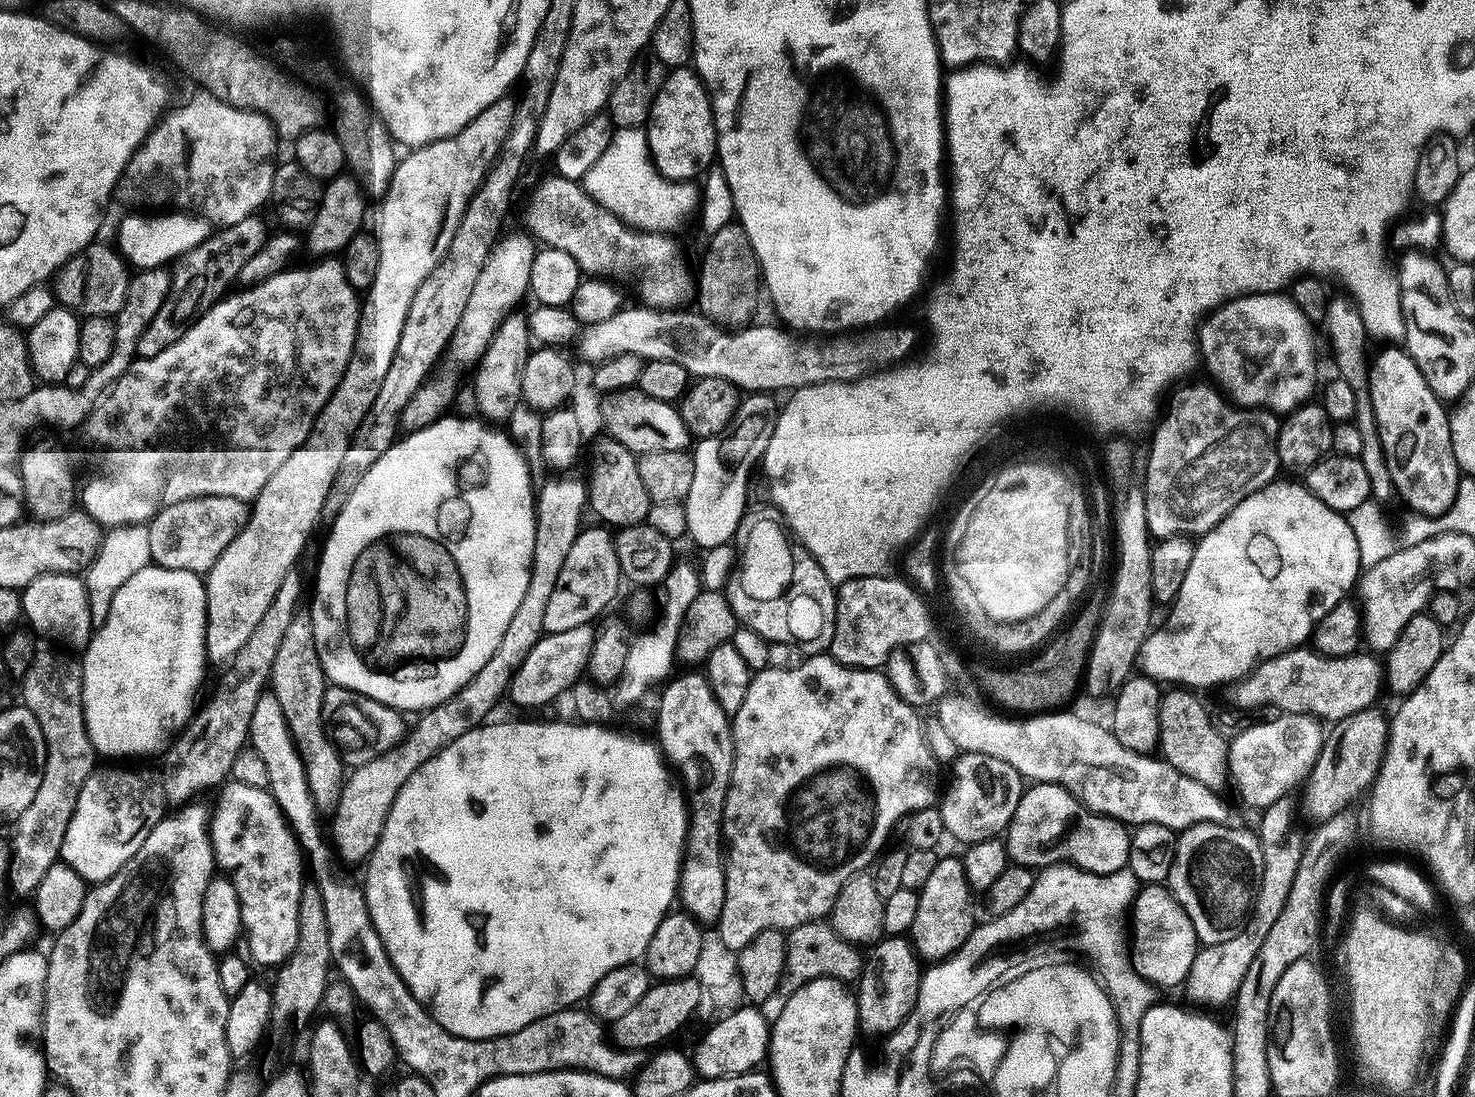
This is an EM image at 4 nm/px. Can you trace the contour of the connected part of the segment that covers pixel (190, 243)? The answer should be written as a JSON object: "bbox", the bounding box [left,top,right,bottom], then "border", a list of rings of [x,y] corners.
{"bbox":[118,210,214,270],"border":[[[172,210],[167,214],[128,214],[120,224],[120,245],[118,251],[133,269],[143,270],[145,268],[158,268],[167,265],[167,260],[175,261],[183,257],[184,253],[192,248],[197,248],[204,240],[213,235],[214,228],[203,216],[189,214],[183,210]]]}

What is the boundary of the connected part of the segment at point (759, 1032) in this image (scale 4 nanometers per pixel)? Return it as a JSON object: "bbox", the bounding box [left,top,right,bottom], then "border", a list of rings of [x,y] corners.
{"bbox":[694,1006,770,1080],"border":[[[747,1006],[729,1014],[725,1020],[717,1019],[713,1027],[700,1040],[694,1052],[694,1068],[703,1079],[717,1080],[723,1076],[737,1076],[751,1072],[765,1063],[770,1052],[770,1024],[759,1007]]]}

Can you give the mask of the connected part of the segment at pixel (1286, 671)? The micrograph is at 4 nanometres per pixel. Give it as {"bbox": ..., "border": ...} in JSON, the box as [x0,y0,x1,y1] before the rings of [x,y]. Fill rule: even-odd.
{"bbox":[1231,646,1382,722],"border":[[[1301,646],[1269,656],[1235,681],[1231,703],[1249,710],[1280,708],[1276,710],[1284,714],[1307,712],[1328,722],[1341,720],[1364,708],[1373,707],[1380,688],[1382,692],[1381,661],[1372,654],[1360,655],[1321,656],[1311,647]]]}

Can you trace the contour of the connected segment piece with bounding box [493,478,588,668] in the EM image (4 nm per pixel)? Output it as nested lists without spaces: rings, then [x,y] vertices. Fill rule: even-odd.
[[[552,478],[549,484],[539,485],[538,495],[535,497],[534,503],[536,505],[536,533],[534,534],[534,554],[532,555],[532,569],[530,570],[530,582],[526,586],[526,594],[522,594],[522,603],[519,604],[518,610],[514,610],[514,618],[510,618],[510,626],[506,626],[506,634],[502,634],[502,642],[498,646],[498,650],[494,650],[493,656],[496,660],[500,660],[500,664],[496,664],[496,668],[508,668],[508,664],[516,664],[516,660],[524,660],[526,654],[530,654],[530,650],[540,641],[541,636],[545,635],[544,619],[546,618],[546,606],[550,603],[550,594],[554,590],[554,582],[558,582],[558,573],[562,571],[562,566],[566,563],[566,554],[570,554],[570,546],[574,546],[574,538],[582,530],[582,523],[580,519],[584,516],[584,508],[586,512],[586,505],[588,504],[588,490],[583,479],[580,480],[564,480],[568,478]]]

